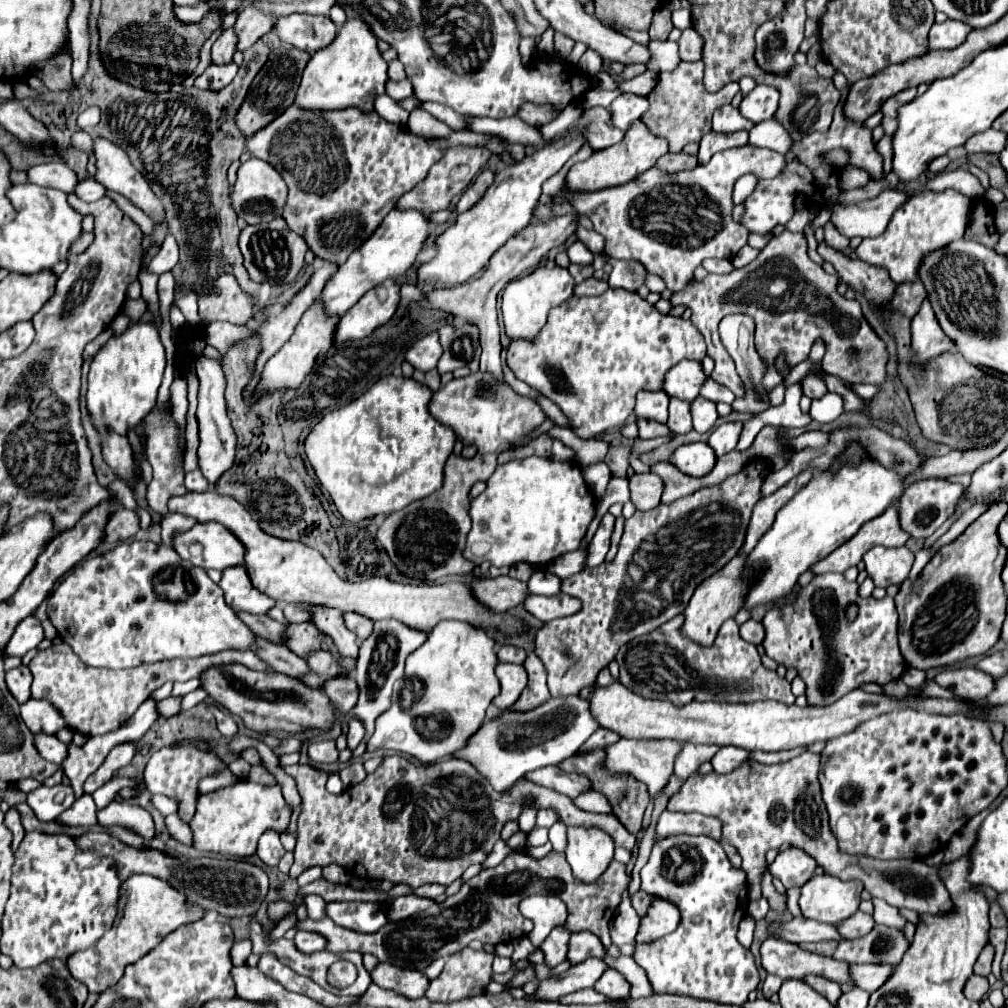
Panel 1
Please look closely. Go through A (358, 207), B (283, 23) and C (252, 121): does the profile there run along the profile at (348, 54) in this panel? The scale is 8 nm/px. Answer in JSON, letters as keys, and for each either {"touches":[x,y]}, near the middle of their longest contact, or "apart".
{"A":{"touches":[334,110]},"B":{"touches":[328,44]},"C":{"touches":[300,79]}}

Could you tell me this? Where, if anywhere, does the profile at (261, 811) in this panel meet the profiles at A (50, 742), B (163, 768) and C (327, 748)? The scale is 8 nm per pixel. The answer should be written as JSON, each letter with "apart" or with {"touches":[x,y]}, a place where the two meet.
{"A":"apart","B":{"touches":[194,809]},"C":"apart"}

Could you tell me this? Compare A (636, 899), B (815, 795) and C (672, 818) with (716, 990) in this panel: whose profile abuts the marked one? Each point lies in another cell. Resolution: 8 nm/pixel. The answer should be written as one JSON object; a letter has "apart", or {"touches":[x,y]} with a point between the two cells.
{"A":{"touches":[647,892]},"B":{"touches":[746,881]},"C":{"touches":[693,834]}}

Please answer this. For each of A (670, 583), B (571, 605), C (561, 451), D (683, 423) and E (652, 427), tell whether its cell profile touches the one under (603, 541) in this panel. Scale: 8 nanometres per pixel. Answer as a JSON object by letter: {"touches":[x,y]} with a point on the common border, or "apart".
{"A":{"touches":[594,566]},"B":"apart","C":"apart","D":"apart","E":"apart"}

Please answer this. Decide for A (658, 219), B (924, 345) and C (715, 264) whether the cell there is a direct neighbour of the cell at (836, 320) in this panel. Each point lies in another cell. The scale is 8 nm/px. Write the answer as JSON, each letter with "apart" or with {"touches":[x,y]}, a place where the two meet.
{"A":{"touches":[685,287]},"B":"apart","C":{"touches":[722,274]}}

